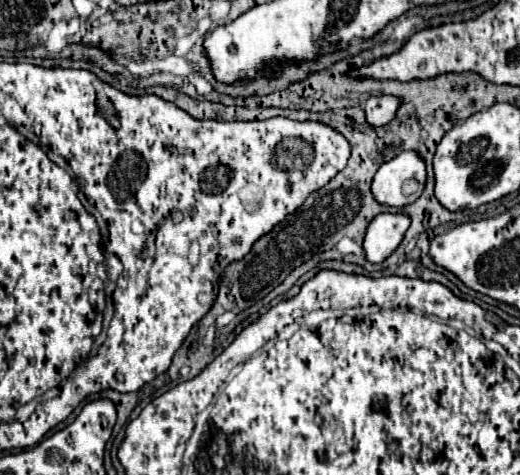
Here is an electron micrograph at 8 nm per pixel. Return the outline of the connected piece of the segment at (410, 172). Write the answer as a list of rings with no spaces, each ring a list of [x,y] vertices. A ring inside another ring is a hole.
[[[405,151],[379,167],[371,183],[371,193],[375,201],[381,205],[405,207],[419,197],[423,185],[425,185],[425,163],[421,161],[421,157],[417,157],[417,153]],[[407,179],[415,179],[421,185],[417,193],[403,195],[401,187]]]

